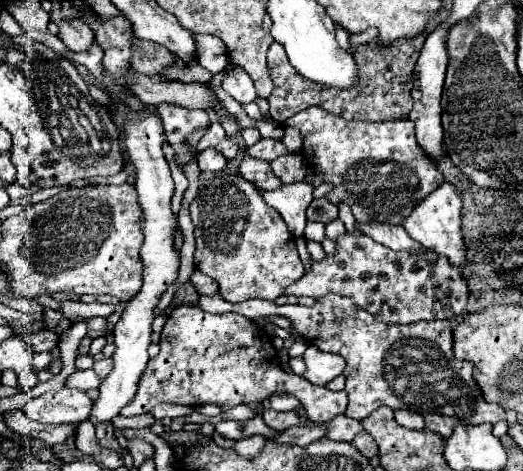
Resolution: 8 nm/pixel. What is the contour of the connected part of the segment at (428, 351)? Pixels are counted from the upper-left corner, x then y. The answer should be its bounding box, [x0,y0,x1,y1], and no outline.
[200,295,506,437]

